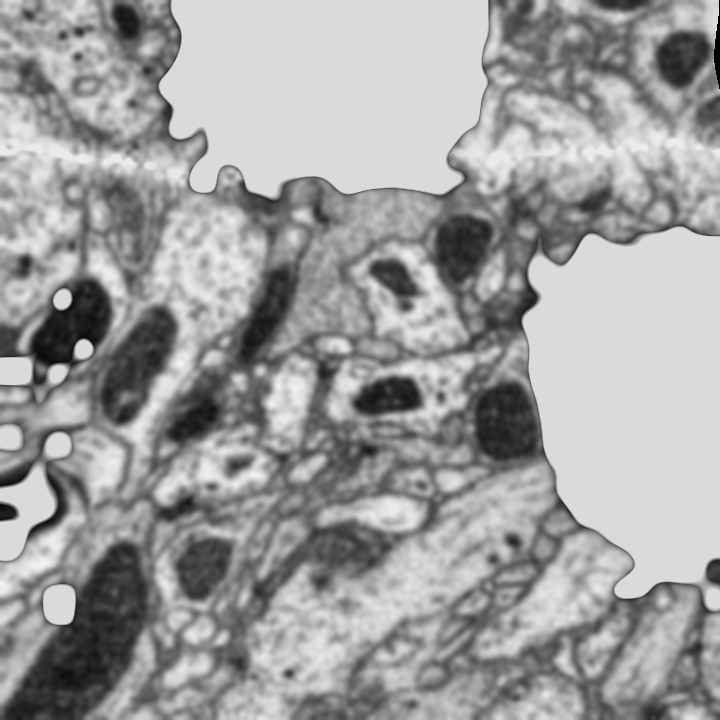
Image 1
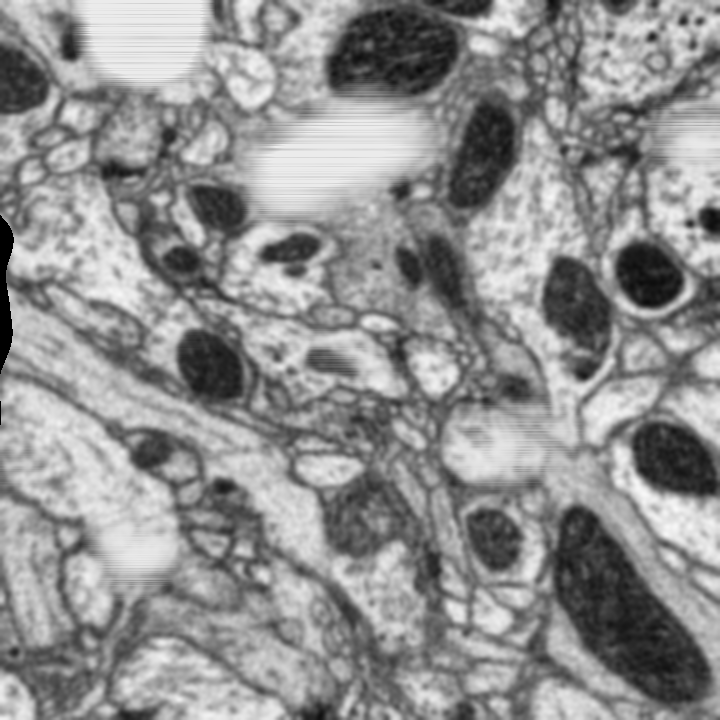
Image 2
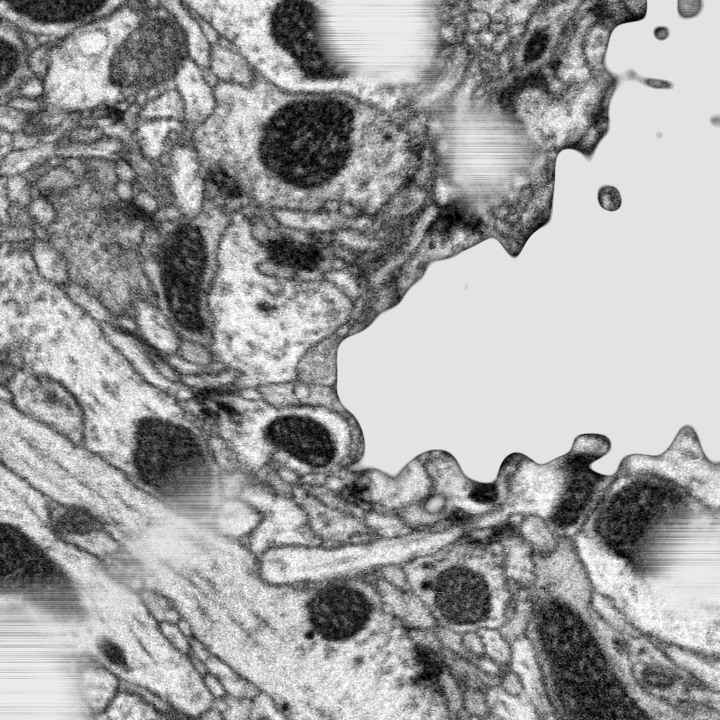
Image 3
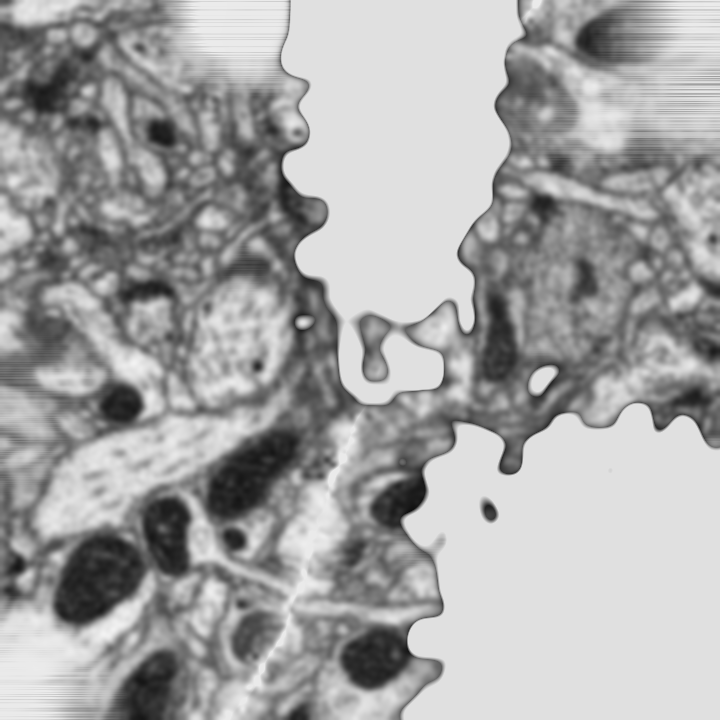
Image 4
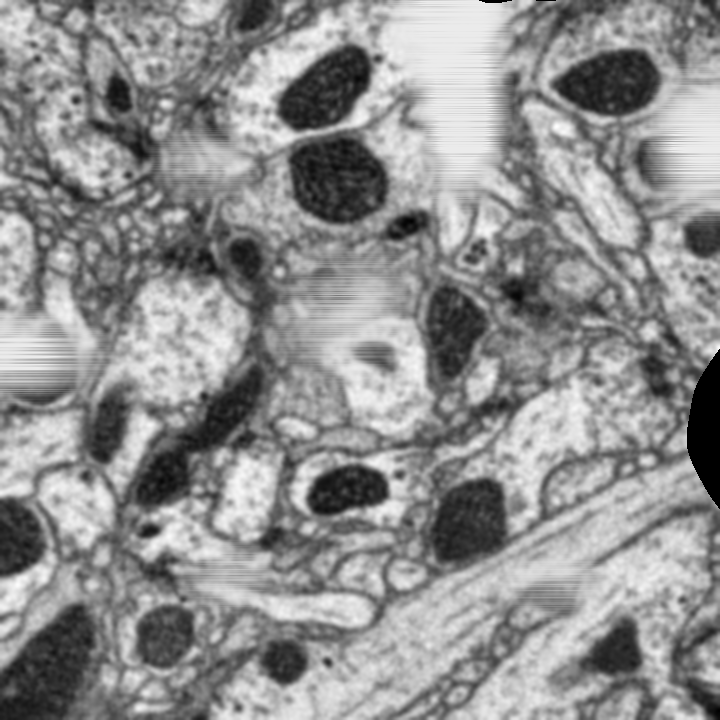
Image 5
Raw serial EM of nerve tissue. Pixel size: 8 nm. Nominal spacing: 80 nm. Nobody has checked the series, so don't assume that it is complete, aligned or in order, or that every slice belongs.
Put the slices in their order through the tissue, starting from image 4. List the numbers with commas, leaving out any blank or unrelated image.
4, 3, 5, 1, 2

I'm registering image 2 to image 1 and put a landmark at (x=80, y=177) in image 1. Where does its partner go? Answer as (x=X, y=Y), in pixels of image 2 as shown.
(x=654, y=147)

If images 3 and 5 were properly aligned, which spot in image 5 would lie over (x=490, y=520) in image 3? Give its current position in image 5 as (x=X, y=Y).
(x=140, y=556)

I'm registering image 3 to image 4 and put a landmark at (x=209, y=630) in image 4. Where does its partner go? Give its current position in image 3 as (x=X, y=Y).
(x=518, y=589)

